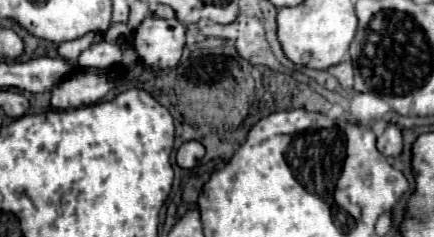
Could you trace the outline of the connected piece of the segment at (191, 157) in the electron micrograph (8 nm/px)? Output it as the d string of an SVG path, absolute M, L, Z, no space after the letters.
M185 142L179 150L177 150L177 164L181 168L193 168L205 154L203 144L199 142Z

